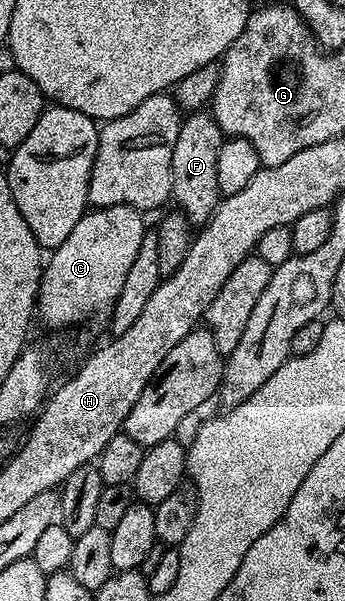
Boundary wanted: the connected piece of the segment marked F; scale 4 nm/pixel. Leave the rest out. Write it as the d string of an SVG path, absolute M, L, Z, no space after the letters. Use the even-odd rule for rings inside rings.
M209 110L188 113L179 126L175 150L171 150L171 200L185 213L190 225L204 226L213 217L213 211L223 199L219 190L218 163L219 150L226 139Z

